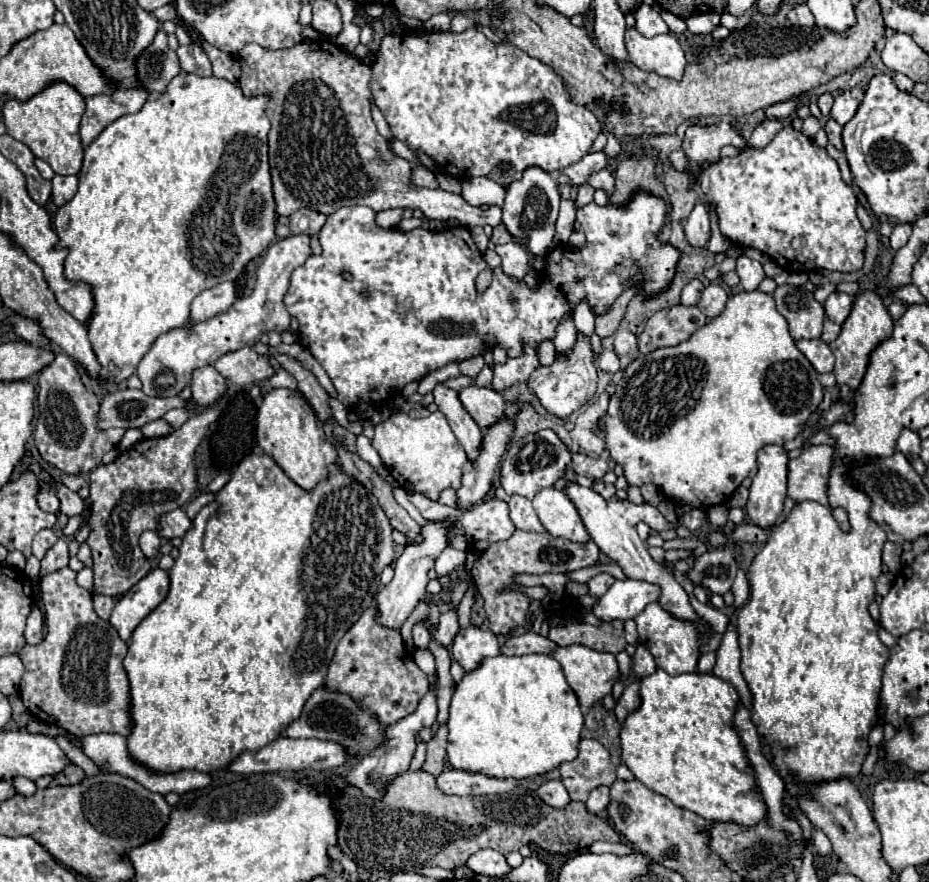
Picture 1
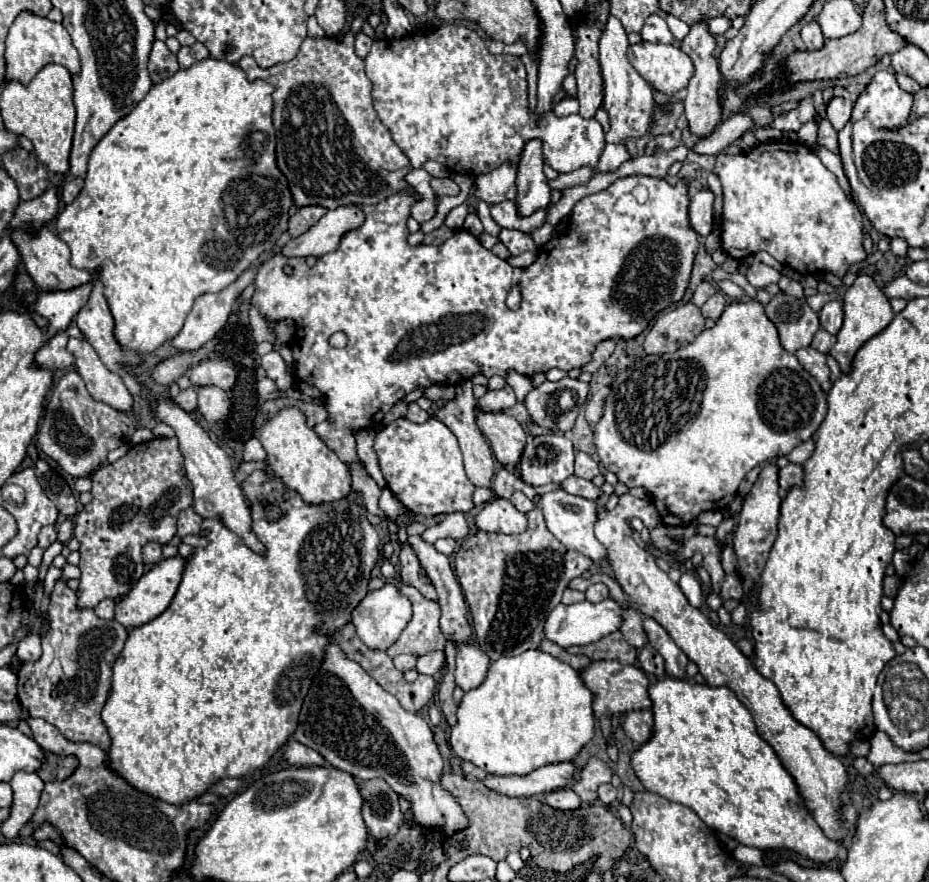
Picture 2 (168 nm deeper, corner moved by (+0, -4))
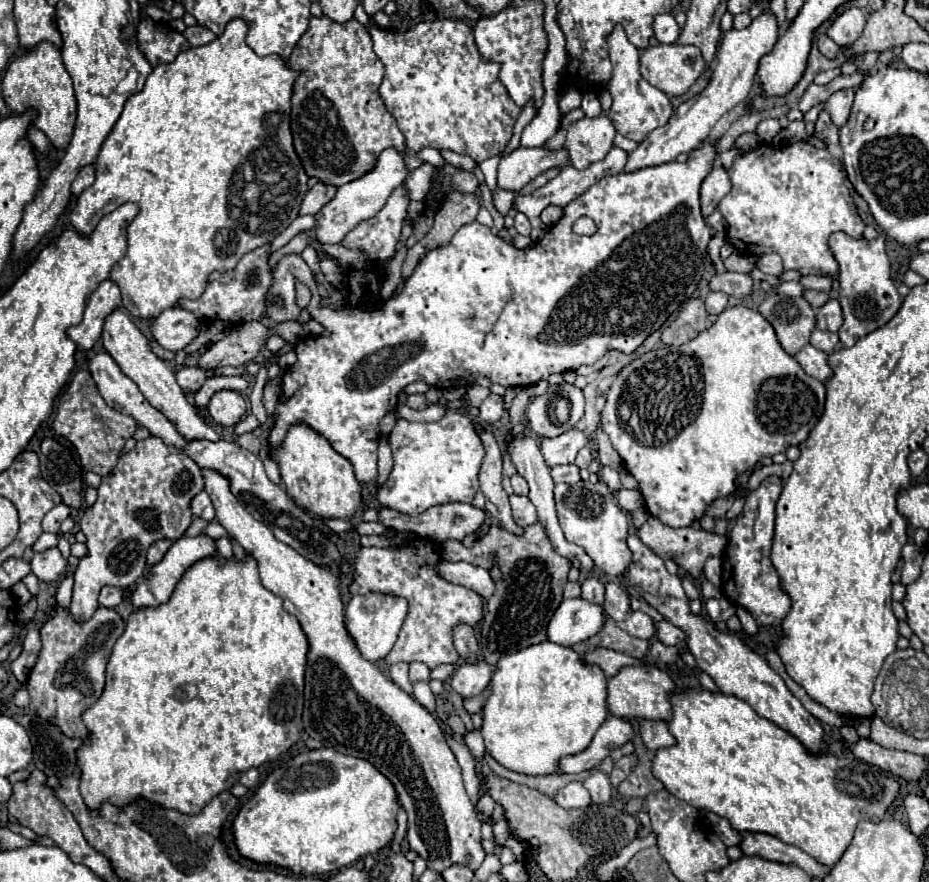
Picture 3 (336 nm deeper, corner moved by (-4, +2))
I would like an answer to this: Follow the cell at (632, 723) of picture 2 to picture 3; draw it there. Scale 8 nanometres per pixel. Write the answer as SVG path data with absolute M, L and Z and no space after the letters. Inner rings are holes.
M642 720L640 734L642 734L644 744L652 752L656 752L658 748L668 748L676 744L674 736L668 732L668 724L662 720Z

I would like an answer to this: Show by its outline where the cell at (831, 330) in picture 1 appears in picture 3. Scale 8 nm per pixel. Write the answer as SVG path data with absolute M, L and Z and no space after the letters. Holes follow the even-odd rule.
M816 328L816 330L812 332L810 344L812 344L814 348L818 348L818 350L830 354L830 352L834 352L834 346L838 344L838 334L826 332L826 330L818 330L818 328Z

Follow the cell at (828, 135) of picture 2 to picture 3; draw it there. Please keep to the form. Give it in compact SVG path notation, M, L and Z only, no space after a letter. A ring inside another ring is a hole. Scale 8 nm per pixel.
M822 110L820 112L820 116L818 116L818 120L816 120L816 132L814 132L820 140L824 140L828 146L832 144L838 144L838 128L832 124L832 120L830 120L830 116L828 116L828 112L826 110Z

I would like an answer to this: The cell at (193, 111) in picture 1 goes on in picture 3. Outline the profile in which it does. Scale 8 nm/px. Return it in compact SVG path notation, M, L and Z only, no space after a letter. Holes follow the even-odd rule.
M234 18L234 20L230 20L226 24L224 32L220 36L216 36L210 44L182 50L176 56L174 62L154 66L152 74L146 78L144 88L140 92L132 94L126 100L118 122L114 124L112 132L104 140L102 150L98 154L96 180L94 180L94 184L90 188L86 188L80 194L76 206L74 206L72 214L70 214L70 222L72 222L74 230L78 230L80 234L90 234L104 214L116 210L124 202L134 202L134 204L140 206L138 216L128 226L128 250L126 250L126 256L110 272L110 280L114 280L122 290L122 306L136 318L146 318L146 320L156 318L162 310L174 308L182 296L190 298L190 300L200 298L206 284L208 284L208 274L210 272L214 272L214 270L228 272L238 264L238 260L246 252L272 242L278 234L282 234L294 222L294 218L298 216L298 208L300 208L300 204L302 204L302 200L306 196L306 180L308 180L308 176L306 176L306 172L302 168L302 162L298 160L298 154L294 152L294 138L292 138L292 132L290 132L290 98L292 98L292 92L294 92L294 80L298 78L298 72L290 70L286 66L286 60L282 60L276 54L260 58L246 44L246 32L248 32L246 20Z

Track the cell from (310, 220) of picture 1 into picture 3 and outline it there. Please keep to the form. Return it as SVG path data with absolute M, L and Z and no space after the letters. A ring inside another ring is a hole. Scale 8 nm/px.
M316 182L306 194L306 198L302 202L302 208L300 208L300 214L318 214L320 208L334 198L334 194L336 194L334 186Z

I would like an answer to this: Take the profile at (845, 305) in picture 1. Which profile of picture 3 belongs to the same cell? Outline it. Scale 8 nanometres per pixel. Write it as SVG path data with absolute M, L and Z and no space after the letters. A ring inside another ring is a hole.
M828 300L816 314L816 326L828 332L838 332L842 326L842 308L838 300Z

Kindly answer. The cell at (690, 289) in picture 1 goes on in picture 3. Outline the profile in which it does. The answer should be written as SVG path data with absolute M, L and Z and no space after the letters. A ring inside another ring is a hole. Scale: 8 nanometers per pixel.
M738 272L716 274L710 280L710 290L720 290L732 298L742 300L752 292L752 278L748 274L738 274Z

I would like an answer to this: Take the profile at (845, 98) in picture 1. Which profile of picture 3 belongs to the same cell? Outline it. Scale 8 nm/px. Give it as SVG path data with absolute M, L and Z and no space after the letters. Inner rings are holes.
M838 90L830 96L830 100L824 104L824 110L830 114L832 122L840 128L848 116L850 116L850 108L854 102L854 90Z

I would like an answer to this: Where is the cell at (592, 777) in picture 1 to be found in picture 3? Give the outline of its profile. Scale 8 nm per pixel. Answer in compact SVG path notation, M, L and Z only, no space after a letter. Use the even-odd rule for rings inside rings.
M594 772L584 780L586 790L592 796L594 804L608 804L612 798L612 784L604 772Z

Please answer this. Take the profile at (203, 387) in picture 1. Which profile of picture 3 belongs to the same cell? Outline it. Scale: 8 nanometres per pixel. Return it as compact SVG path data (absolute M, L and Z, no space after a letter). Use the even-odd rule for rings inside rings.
M220 390L210 398L208 404L210 416L222 426L234 426L246 412L246 402L240 392Z

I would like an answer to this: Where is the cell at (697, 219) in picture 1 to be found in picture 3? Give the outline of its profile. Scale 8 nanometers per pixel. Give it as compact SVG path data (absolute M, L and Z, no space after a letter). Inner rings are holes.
M718 166L714 168L702 182L702 188L700 188L700 206L702 206L702 216L708 218L718 202L730 192L732 184L730 184L730 176L728 176L728 170Z

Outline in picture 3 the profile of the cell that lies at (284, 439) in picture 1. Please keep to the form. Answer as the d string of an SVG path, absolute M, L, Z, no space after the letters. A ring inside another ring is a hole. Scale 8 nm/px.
M294 424L284 438L282 448L276 452L276 462L286 484L286 494L300 506L306 508L310 514L320 518L352 518L360 504L360 482L354 476L352 464L342 458L326 438L316 434L306 424Z

